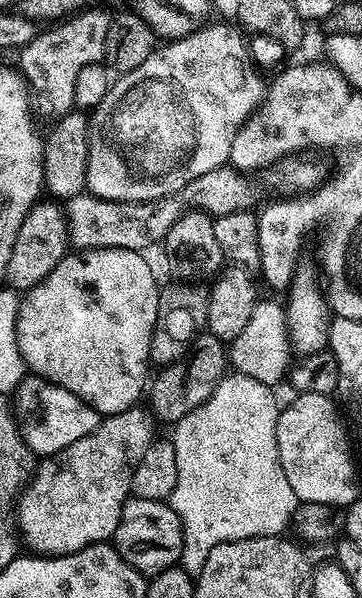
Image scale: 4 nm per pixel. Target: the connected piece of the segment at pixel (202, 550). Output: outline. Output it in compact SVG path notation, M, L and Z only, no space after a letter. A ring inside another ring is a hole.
M232 371L223 377L223 381L215 387L211 397L201 406L197 406L197 410L193 410L189 414L185 414L185 418L181 418L174 425L175 436L173 435L173 443L177 450L177 486L173 486L173 494L170 498L171 509L174 510L181 518L181 526L183 527L183 559L181 566L190 576L198 578L201 570L205 566L205 558L209 558L209 550L213 550L213 546L221 546L228 544L231 540L247 540L251 536L283 536L288 531L289 525L292 523L297 507L297 501L293 494L293 486L289 486L289 478L285 478L285 470L281 470L281 458L277 450L277 418L281 411L281 404L275 401L275 396L268 385L257 382L255 378L245 378L245 374Z

